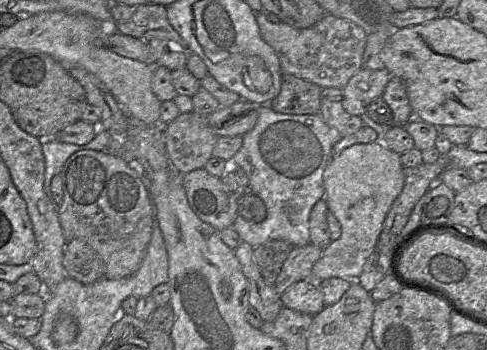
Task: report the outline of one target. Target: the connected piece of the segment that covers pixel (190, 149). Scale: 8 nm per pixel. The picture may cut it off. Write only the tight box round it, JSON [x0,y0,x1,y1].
[163,113,218,174]

